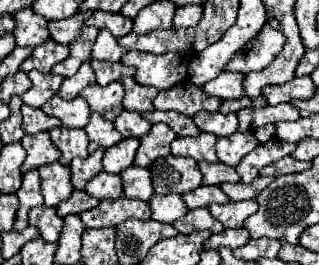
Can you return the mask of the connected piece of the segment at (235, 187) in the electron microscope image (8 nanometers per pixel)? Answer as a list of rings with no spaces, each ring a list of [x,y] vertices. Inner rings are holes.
[[[257,176],[257,180],[249,184],[225,182],[221,184],[221,190],[229,196],[229,200],[237,202],[237,200],[247,200],[247,198],[257,198],[257,194],[265,188],[265,184],[271,184],[271,176]]]

